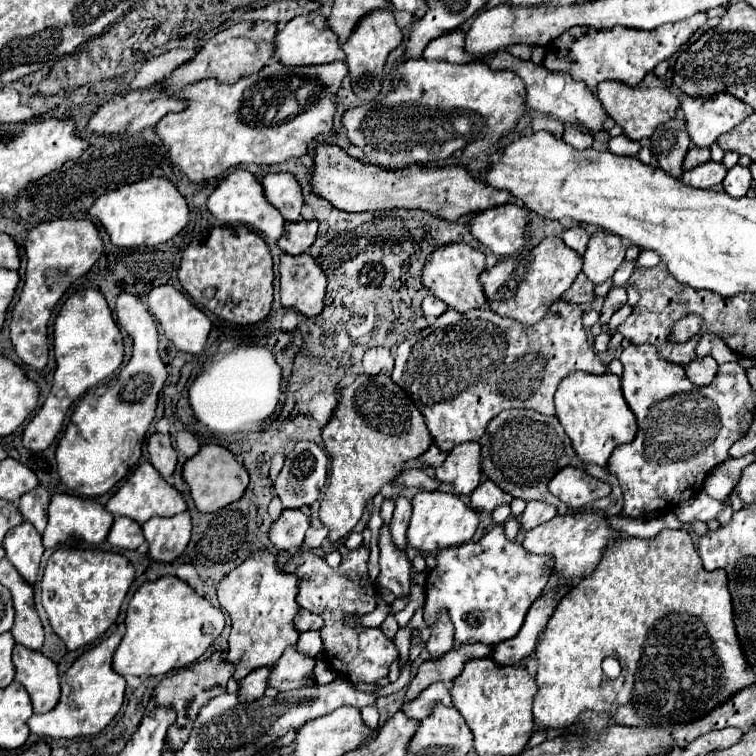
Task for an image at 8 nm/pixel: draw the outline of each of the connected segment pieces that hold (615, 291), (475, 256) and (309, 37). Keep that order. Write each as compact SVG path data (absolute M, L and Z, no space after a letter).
M613 287L613 289L609 289L609 293L605 297L605 303L603 303L603 311L601 311L601 323L609 323L611 315L617 309L621 309L625 303L627 303L627 291L625 291L625 287Z
M453 243L453 245L439 247L433 253L431 261L423 269L423 283L433 295L441 297L441 301L445 301L451 309L469 311L469 309L477 309L477 307L487 307L485 293L479 283L479 275L485 269L487 269L485 255L481 251L473 249L467 243Z
M307 13L291 19L275 37L277 51L275 55L283 65L323 65L323 63L333 63L337 59L345 61L345 53L339 45L337 35L327 27L327 19L317 13Z

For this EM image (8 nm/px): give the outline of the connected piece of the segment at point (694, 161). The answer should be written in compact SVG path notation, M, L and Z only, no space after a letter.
M691 147L683 159L683 171L689 171L705 161L709 161L711 155L709 155L709 149L701 149L701 147Z

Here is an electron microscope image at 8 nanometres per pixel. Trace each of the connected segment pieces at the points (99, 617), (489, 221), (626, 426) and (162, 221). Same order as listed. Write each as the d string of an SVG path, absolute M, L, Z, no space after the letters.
M57 549L49 557L41 579L41 599L53 631L65 641L69 651L97 641L115 623L133 577L133 565L119 553Z
M515 203L499 205L477 213L471 221L471 233L495 255L509 257L529 239L527 215L529 211Z
M577 371L567 375L557 387L555 409L557 409L557 419L561 421L565 433L573 443L577 457L583 463L597 463L605 467L615 447L631 443L635 439L637 419L623 397L619 377L613 373L591 375Z
M149 177L139 183L105 193L93 203L89 215L97 217L117 247L153 247L173 239L189 221L189 207L177 187L163 177Z

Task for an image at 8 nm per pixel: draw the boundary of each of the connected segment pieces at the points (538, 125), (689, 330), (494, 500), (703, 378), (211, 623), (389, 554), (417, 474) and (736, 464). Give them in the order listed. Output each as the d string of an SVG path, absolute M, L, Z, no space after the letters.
M535 117L531 123L533 123L533 131L547 131L557 139L563 137L565 127L563 127L561 121L555 121L555 119L549 119L549 117Z
M685 317L685 319L679 319L675 323L675 329L673 329L673 339L675 341L685 341L689 339L691 335L695 335L699 331L699 325L701 325L701 319L697 317Z
M483 479L483 483L479 483L479 487L471 493L471 507L477 511L493 511L497 505L501 503L511 503L513 497L509 493L505 493L503 489L499 489L491 479Z
M701 357L693 359L685 365L685 375L695 385L709 385L715 379L717 373L717 361L713 357Z
M165 575L157 581L143 583L129 601L125 635L115 651L113 669L123 677L155 677L173 669L181 669L197 661L221 635L223 627L225 617L221 609L213 607L205 597L197 595L179 577Z
M387 525L381 527L379 549L381 549L379 585L393 591L397 597L407 597L409 587L411 587L411 579L409 579L411 563L405 553L401 553L401 551L397 551L397 547L393 547L393 541L389 539Z
M405 469L401 473L401 483L407 487L415 487L415 489L429 489L435 491L441 487L441 481L429 477L423 469Z
M747 453L739 459L729 459L721 465L717 465L705 479L705 485L703 485L703 491L717 499L717 501L725 501L731 491L737 487L739 483L739 477L741 477L741 471L745 465L753 463L755 461L755 453Z

